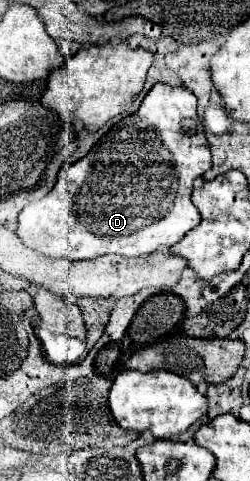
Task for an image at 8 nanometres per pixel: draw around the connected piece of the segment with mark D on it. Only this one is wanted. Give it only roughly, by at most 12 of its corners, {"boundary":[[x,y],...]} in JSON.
{"boundary":[[155,84],[17,236],[51,256],[145,256],[201,222],[211,150]]}

